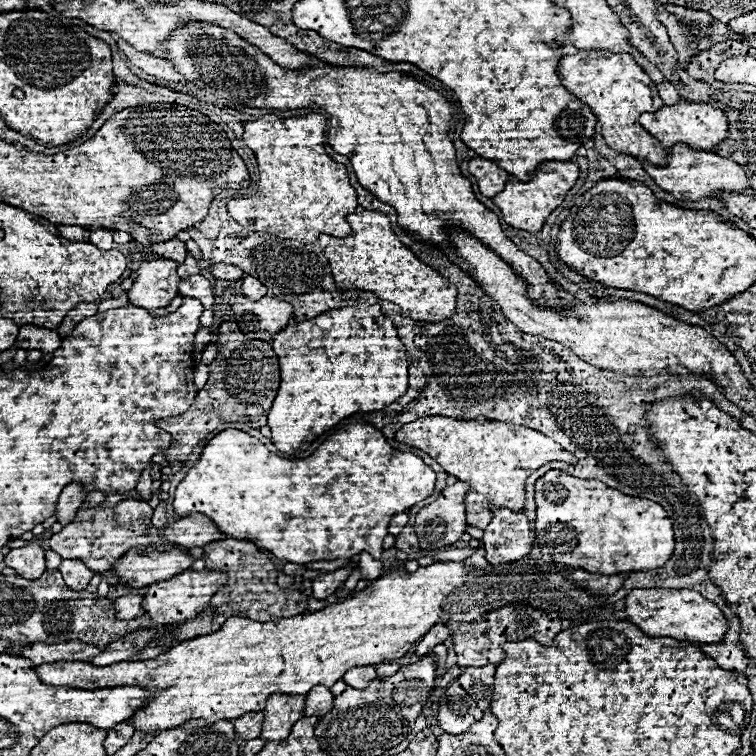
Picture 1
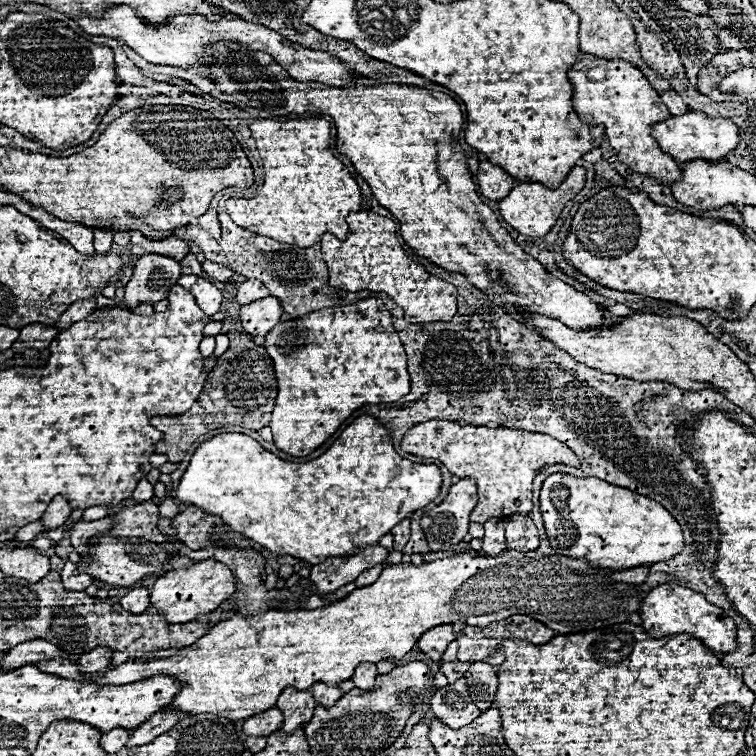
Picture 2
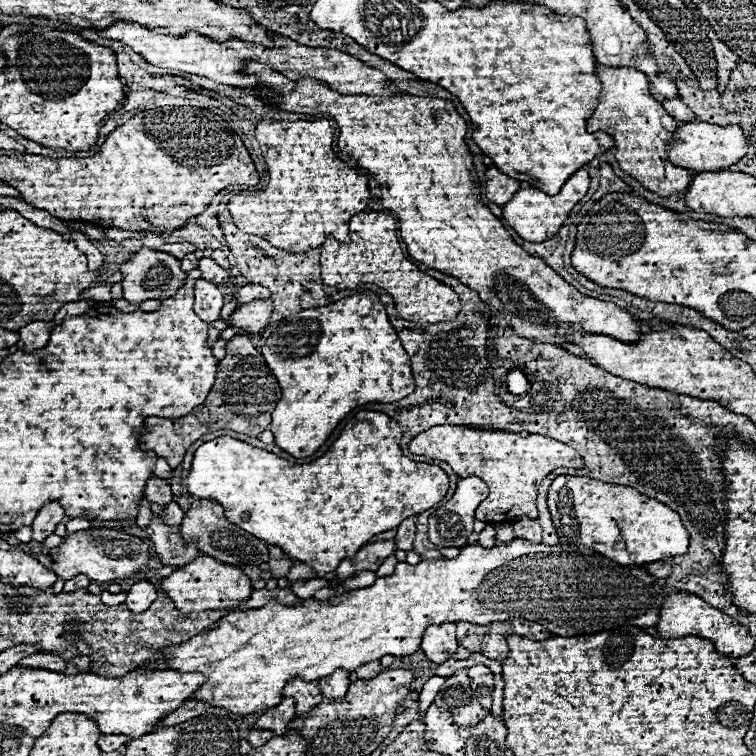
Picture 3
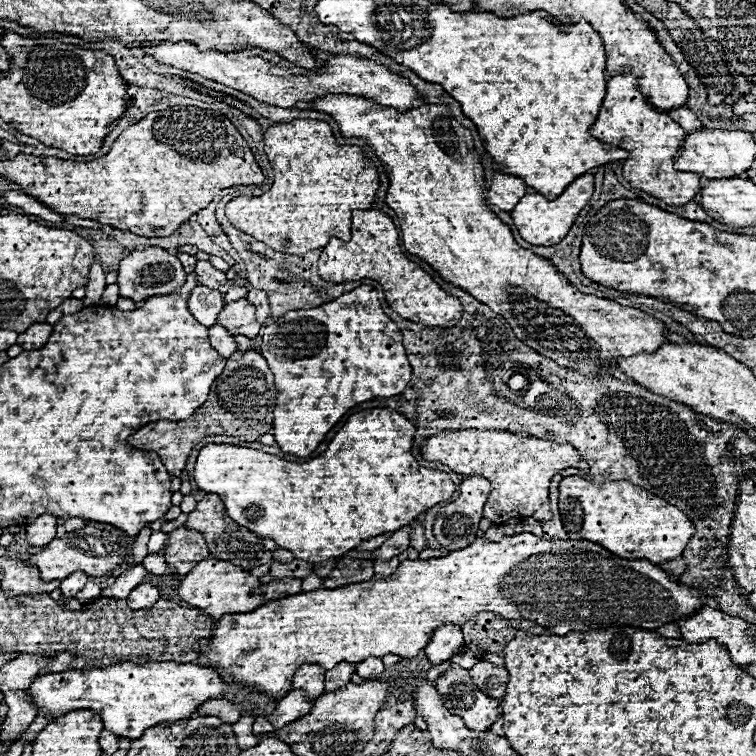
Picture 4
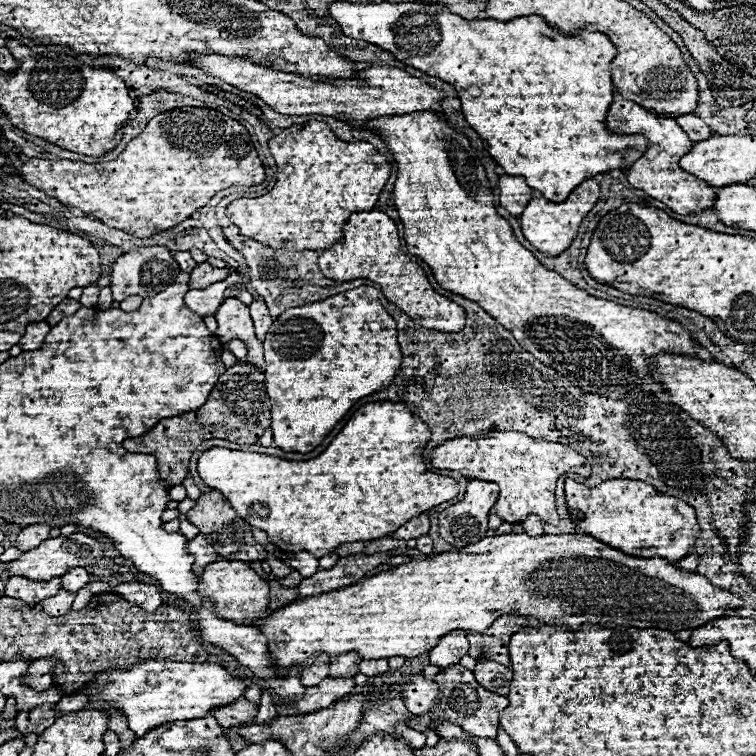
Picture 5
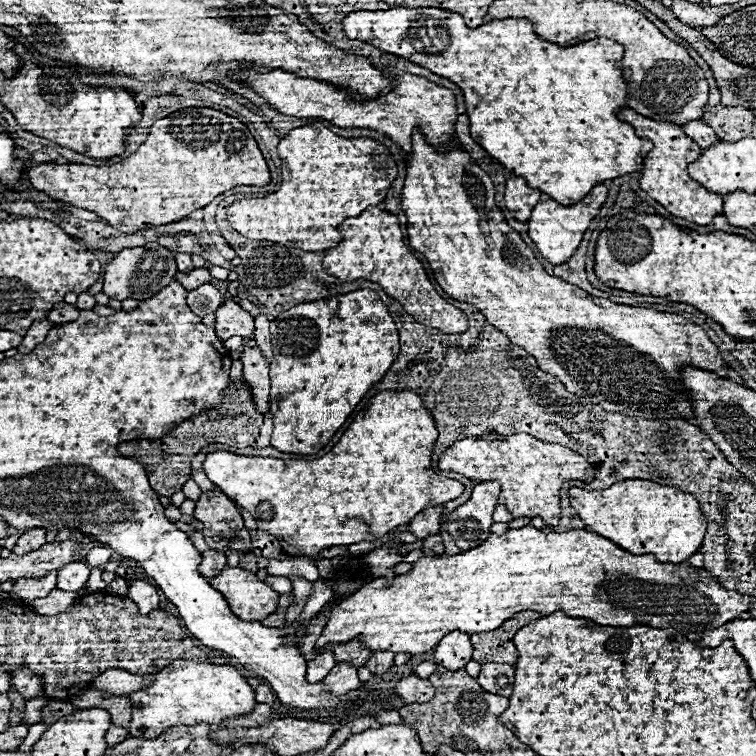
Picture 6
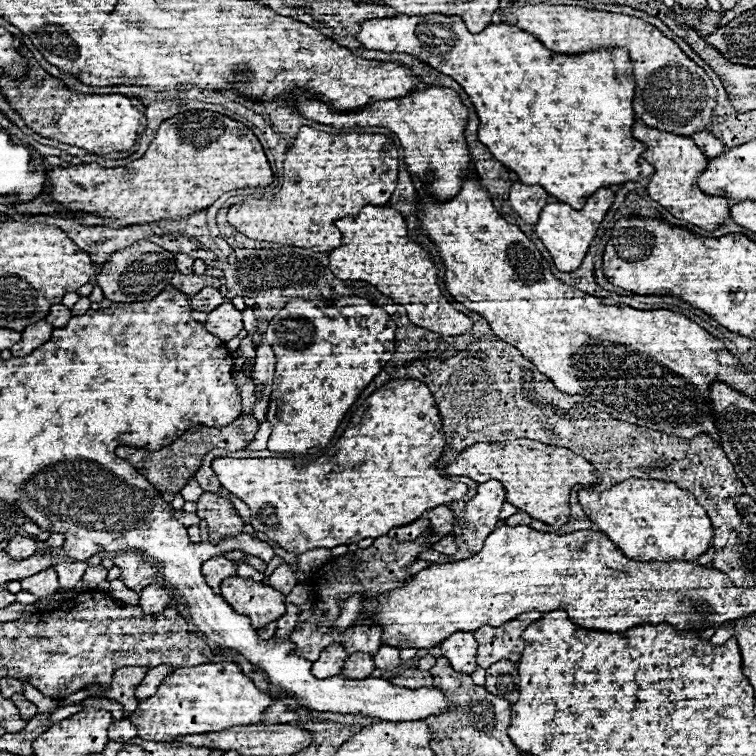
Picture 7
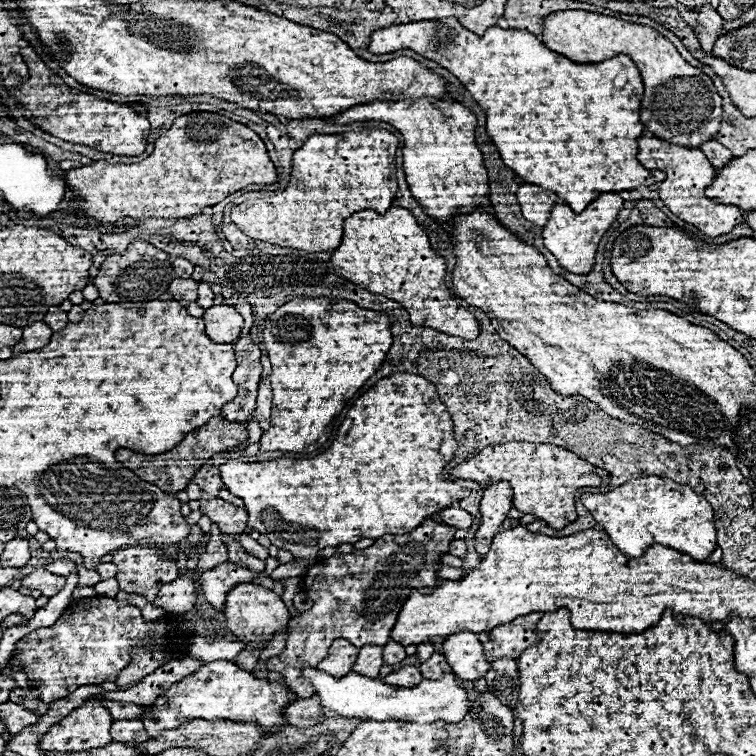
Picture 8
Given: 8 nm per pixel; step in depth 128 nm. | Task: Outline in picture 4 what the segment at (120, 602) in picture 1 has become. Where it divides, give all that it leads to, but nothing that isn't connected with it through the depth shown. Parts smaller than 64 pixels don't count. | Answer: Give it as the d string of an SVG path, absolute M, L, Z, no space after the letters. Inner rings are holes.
M138 584L130 596L126 598L128 606L132 610L144 610L144 608L152 608L156 602L158 602L160 594L158 594L158 588L152 586L152 584Z

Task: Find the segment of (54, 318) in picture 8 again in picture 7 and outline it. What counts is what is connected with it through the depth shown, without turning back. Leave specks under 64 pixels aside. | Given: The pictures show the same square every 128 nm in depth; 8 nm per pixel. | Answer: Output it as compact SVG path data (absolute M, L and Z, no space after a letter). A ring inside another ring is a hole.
M54 304L54 308L50 308L48 316L46 316L46 322L50 322L54 328L64 328L70 320L70 310L64 306L64 304Z

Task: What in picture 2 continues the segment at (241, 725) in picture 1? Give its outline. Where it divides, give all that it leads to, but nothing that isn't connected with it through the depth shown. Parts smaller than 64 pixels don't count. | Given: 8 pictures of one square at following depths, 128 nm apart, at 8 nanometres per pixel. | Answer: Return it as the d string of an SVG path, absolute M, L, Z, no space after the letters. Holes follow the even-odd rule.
M270 708L268 712L262 712L258 716L252 716L244 722L244 732L248 736L268 736L272 732L278 732L282 728L282 710Z

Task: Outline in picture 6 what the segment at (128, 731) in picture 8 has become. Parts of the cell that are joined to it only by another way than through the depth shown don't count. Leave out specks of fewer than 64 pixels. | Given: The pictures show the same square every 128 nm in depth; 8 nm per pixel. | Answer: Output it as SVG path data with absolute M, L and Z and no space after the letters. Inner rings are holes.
M110 726L108 732L106 732L106 742L108 742L108 746L116 746L116 744L124 742L128 736L130 736L128 728L124 728L124 726Z

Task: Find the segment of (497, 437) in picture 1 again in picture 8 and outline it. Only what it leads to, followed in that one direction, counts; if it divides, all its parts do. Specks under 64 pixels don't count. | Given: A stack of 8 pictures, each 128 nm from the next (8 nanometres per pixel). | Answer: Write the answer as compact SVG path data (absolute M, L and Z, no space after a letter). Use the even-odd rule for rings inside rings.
M530 442L488 446L476 458L452 468L450 474L462 480L478 482L484 488L488 486L488 480L508 480L514 488L514 506L524 514L534 514L554 530L562 530L578 518L574 508L574 494L578 488L610 484L610 474L606 470L580 460L574 452L552 444Z

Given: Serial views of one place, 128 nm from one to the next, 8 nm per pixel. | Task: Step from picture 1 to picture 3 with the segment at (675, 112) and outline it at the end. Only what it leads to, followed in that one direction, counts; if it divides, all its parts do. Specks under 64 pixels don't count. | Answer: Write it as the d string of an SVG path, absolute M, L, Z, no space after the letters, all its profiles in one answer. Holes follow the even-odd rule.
M686 122L674 132L674 142L670 144L668 158L680 166L694 172L718 172L728 170L732 164L738 164L748 154L748 142L740 126L716 126L708 122Z

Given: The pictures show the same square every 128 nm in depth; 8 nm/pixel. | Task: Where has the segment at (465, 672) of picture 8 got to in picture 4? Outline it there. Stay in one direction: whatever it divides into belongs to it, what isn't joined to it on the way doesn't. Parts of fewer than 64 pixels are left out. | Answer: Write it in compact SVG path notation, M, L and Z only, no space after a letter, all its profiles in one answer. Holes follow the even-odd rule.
M442 626L430 640L430 662L440 664L458 654L464 646L464 636L458 626Z

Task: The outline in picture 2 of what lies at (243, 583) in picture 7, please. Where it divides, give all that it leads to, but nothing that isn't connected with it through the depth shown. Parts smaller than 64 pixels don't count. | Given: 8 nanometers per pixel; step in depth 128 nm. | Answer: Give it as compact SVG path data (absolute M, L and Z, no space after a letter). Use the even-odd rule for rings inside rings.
M202 560L190 568L180 568L162 574L152 590L150 590L150 604L158 608L158 612L170 622L190 622L200 614L208 614L216 610L224 600L236 594L236 580L230 568L216 560Z

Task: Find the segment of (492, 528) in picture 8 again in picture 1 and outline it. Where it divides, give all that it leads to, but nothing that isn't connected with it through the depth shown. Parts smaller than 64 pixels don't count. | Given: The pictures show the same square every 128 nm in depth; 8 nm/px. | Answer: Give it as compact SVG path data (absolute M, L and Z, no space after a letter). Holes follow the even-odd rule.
M468 482L446 486L436 502L424 506L416 514L414 530L422 550L438 550L460 540L466 530L466 492Z

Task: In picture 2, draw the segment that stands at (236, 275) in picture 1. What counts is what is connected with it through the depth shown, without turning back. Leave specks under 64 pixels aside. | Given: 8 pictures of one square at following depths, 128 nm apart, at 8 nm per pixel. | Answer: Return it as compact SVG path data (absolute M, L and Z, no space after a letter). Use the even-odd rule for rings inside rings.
M210 260L202 262L202 270L206 272L206 276L210 276L210 278L214 278L218 282L228 282L234 276L234 272L228 266L216 264L216 262L210 262Z

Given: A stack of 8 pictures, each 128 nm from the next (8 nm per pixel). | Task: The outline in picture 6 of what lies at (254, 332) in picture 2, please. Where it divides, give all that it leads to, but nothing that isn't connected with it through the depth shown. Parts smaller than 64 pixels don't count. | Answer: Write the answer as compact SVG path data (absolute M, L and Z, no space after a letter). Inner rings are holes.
M224 302L216 312L216 334L220 340L228 340L230 336L252 336L254 334L254 318L242 310L236 302ZM248 340L246 348L242 352L242 364L244 364L244 380L252 392L252 400L256 404L256 410L260 414L266 414L268 402L270 402L268 364L266 364L266 360L254 340Z

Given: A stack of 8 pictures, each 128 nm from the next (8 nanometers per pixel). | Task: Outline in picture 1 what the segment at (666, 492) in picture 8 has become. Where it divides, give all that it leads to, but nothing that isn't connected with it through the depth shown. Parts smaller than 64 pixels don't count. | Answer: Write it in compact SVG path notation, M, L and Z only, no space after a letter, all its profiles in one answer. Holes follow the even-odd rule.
M550 470L536 482L536 536L542 554L552 556L556 564L608 576L658 568L666 564L674 552L670 518L656 502L626 496L614 488L608 488L600 480L582 480L562 470Z

